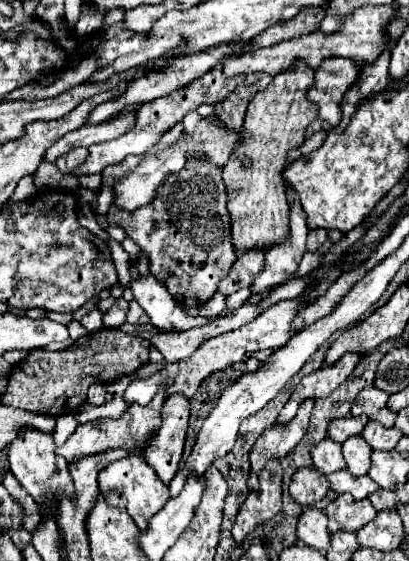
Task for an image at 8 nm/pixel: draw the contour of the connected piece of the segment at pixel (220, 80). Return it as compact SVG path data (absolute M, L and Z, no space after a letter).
M215 66L215 70L207 72L203 78L199 80L193 80L189 88L181 90L181 92L173 92L169 94L167 98L157 98L153 102L147 102L143 104L137 112L135 112L135 126L125 132L123 136L111 140L111 142L101 142L101 144L95 144L95 146L89 146L89 156L87 160L77 168L73 170L75 176L89 176L89 174L101 174L103 168L111 166L111 164L117 164L121 162L125 156L129 154L145 154L151 146L155 146L161 136L173 128L177 122L183 120L183 116L191 110L197 110L197 106L201 104L217 104L221 102L223 98L227 98L231 92L225 88L225 78L221 76L221 66Z

